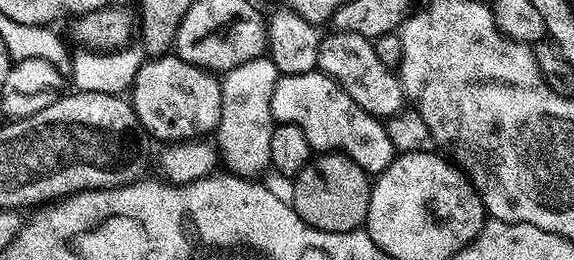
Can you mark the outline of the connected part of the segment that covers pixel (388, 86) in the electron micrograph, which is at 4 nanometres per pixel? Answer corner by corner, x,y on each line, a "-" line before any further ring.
341,30
328,32
328,35
325,33
320,39
317,67
319,73
333,78
348,93
350,100
358,104
358,108
362,108
376,118
387,120
405,109
404,85
393,67
382,64
382,60
378,60
378,52
371,38
363,38
354,32

